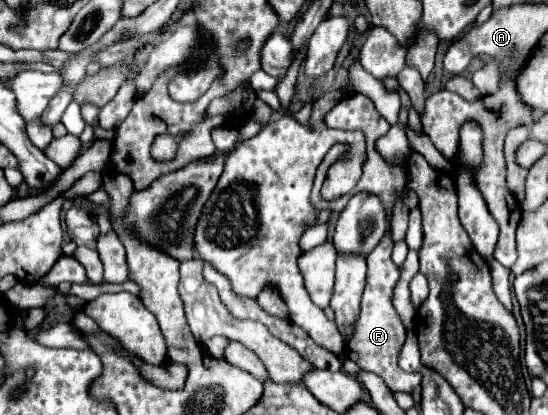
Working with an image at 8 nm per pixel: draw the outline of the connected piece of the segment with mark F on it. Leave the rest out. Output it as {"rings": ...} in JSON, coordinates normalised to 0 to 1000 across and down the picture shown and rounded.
{"rings":[[[703,569],[695,573],[695,588],[688,588],[688,598],[670,622],[670,689],[666,689],[662,723],[659,723],[659,761],[651,771],[644,814],[633,824],[633,858],[648,867],[662,892],[699,906],[703,925],[717,945],[750,949],[768,935],[768,901],[739,896],[724,877],[728,848],[739,824],[739,790],[732,781],[728,757],[721,752],[714,733],[717,689],[728,670],[728,646],[714,631],[714,602],[717,602],[717,578],[714,569]]]}

